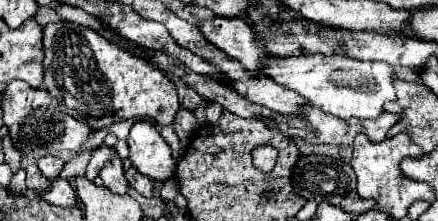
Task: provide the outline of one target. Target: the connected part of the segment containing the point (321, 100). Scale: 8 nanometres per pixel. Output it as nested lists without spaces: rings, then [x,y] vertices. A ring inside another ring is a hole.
[[[301,55],[285,59],[273,57],[267,61],[267,67],[261,69],[261,73],[273,77],[275,83],[303,95],[313,107],[341,119],[375,119],[385,111],[383,105],[387,101],[395,101],[393,83],[397,81],[397,75],[391,65],[377,61],[363,63],[345,55]]]

